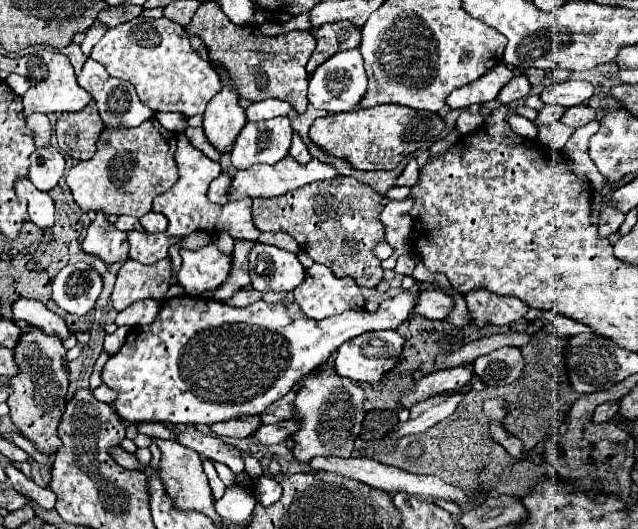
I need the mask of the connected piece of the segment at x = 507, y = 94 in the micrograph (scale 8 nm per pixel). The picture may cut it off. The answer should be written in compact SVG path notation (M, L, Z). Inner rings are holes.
M517 75L517 77L511 79L511 83L507 83L507 87L503 87L503 91L497 95L497 99L503 105L509 105L513 101L527 97L529 93L531 93L531 83L529 83L527 75Z

